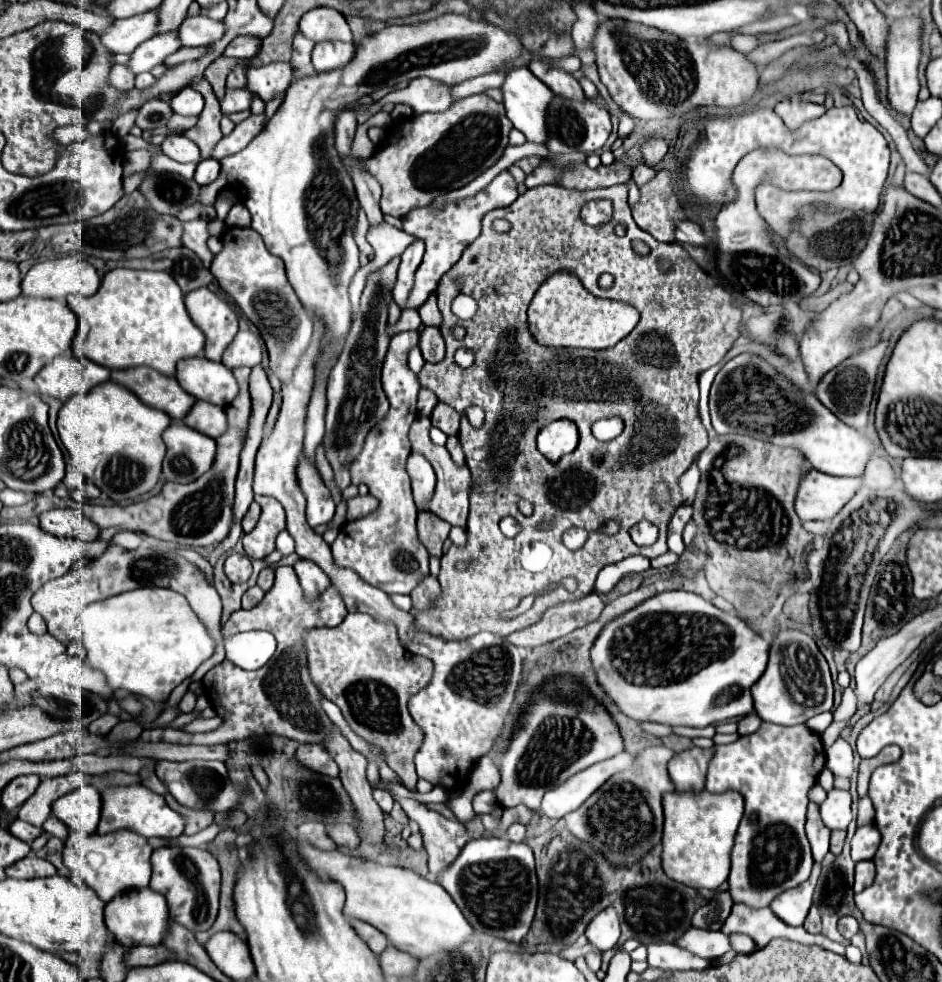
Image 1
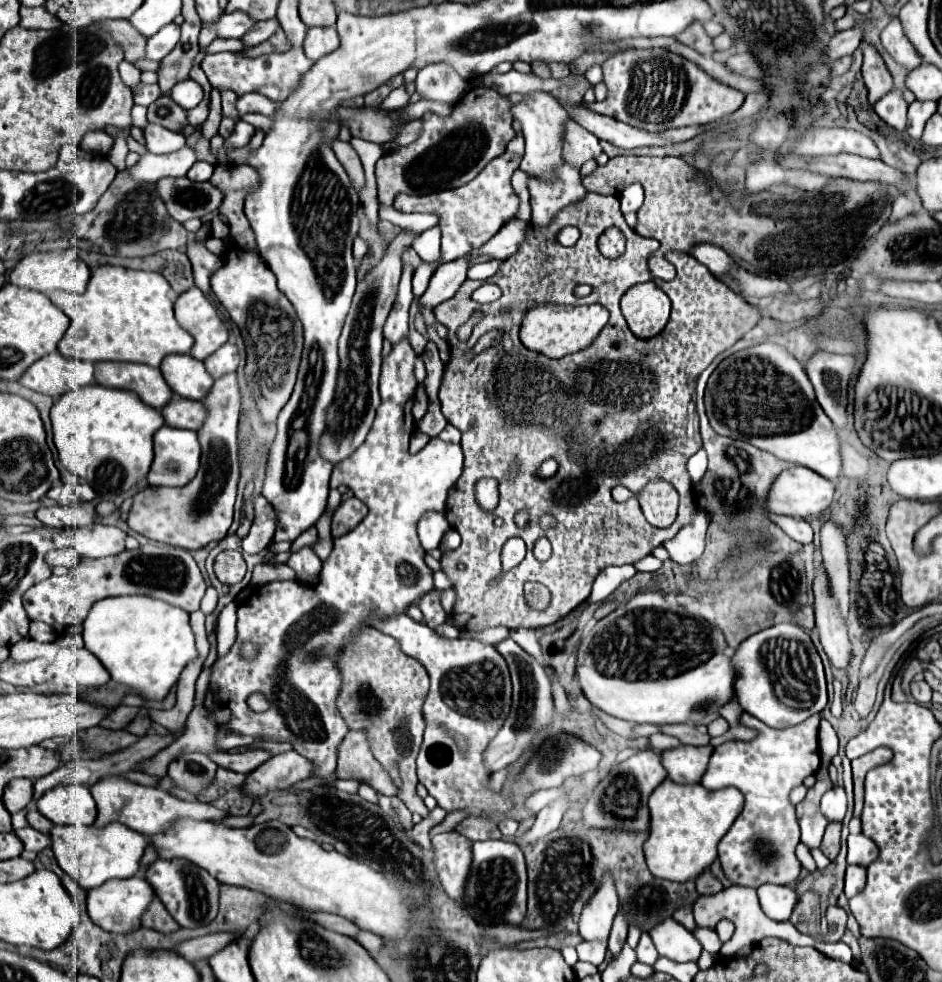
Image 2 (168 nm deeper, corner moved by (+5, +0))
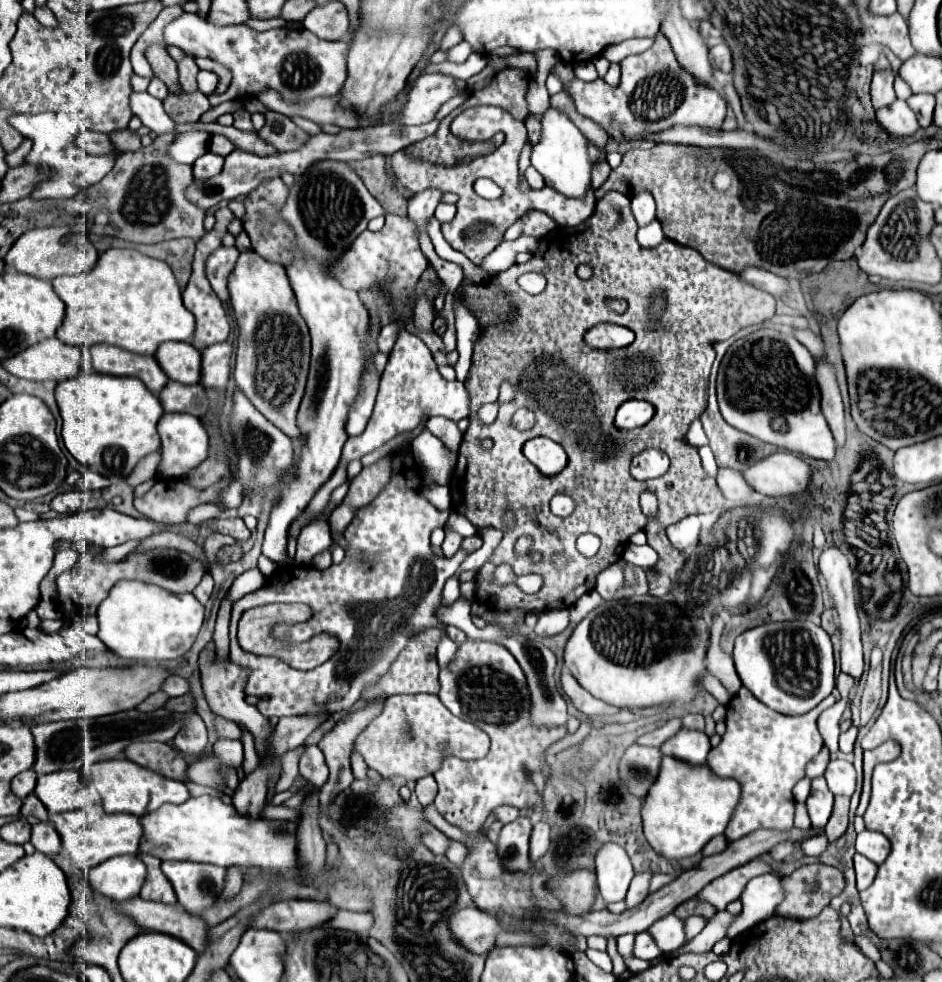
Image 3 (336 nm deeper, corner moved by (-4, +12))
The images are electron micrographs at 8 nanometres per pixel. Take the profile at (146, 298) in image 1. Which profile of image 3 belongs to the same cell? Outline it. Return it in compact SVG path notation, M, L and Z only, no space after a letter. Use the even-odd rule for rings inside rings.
M108 249L100 255L96 267L92 267L90 273L56 277L52 287L66 303L64 321L56 331L56 337L66 345L92 347L96 343L108 343L138 355L154 355L160 343L186 341L194 333L194 315L182 303L180 287L172 275L172 269L164 261L146 257L136 249Z

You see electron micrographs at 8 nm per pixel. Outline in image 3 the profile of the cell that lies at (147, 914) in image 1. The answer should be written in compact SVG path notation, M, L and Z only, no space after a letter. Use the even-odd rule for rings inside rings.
M138 855L108 859L108 863L100 863L100 867L92 867L92 871L88 871L92 889L112 901L126 901L138 895L144 877L146 867Z

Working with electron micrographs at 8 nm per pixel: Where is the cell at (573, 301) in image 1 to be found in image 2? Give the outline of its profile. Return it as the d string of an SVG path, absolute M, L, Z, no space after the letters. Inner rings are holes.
M543 303L531 307L521 323L521 343L547 357L559 359L569 353L577 353L589 347L591 341L597 339L599 331L609 323L609 311L603 305L559 305L559 303Z

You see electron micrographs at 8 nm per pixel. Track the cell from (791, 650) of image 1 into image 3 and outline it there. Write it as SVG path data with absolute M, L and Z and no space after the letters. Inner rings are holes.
M810 621L766 623L736 637L734 665L744 687L778 713L802 715L834 689L834 657L830 635Z

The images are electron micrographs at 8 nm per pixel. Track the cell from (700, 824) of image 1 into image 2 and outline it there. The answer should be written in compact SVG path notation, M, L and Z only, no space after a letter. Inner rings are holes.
M665 779L649 797L651 809L651 827L649 839L645 841L645 857L649 871L667 881L695 881L703 871L707 871L717 859L717 843L731 829L737 815L743 809L743 795L735 787L725 787L719 791L707 791L703 785L677 785L671 779Z

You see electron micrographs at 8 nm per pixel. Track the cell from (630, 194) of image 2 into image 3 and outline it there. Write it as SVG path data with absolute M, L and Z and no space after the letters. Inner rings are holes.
M642 191L642 193L636 193L632 197L632 213L638 221L640 227L652 223L656 219L656 207L654 207L654 199L648 191Z

